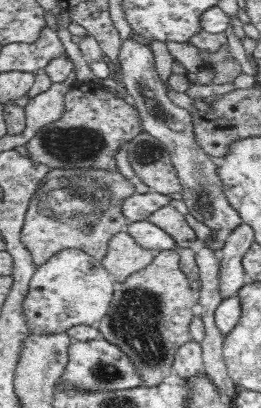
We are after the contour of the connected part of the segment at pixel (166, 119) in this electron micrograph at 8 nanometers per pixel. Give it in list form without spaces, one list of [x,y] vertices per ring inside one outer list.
[[[132,37],[121,42],[119,67],[122,70],[127,94],[134,99],[134,106],[140,115],[142,130],[164,143],[171,154],[172,164],[177,170],[182,186],[183,201],[195,220],[206,224],[213,231],[233,231],[242,226],[243,221],[238,212],[230,206],[222,191],[222,181],[216,173],[216,165],[209,154],[200,148],[194,137],[190,112],[172,103],[168,97],[168,87],[162,83],[154,63],[154,54],[148,44]]]

